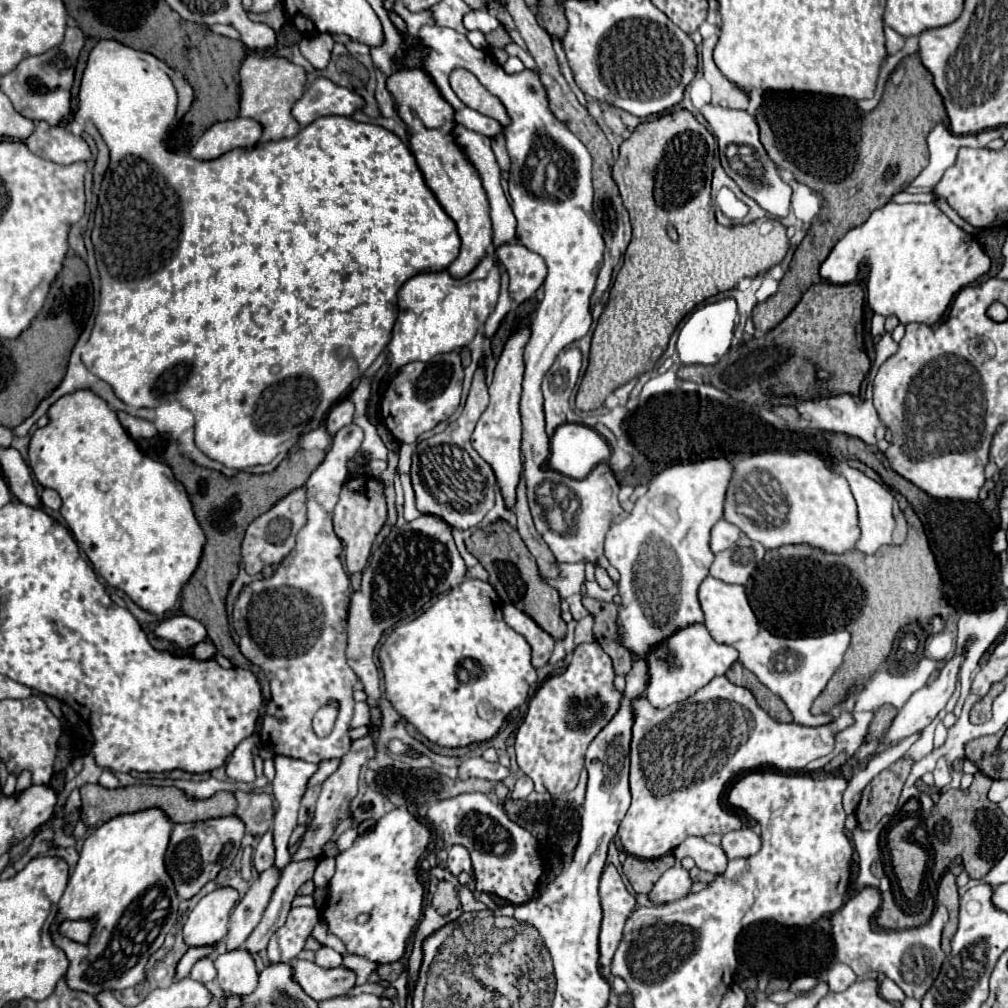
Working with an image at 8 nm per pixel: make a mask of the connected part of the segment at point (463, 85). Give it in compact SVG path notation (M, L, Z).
M457 68L451 72L449 82L451 82L453 92L459 96L459 100L463 104L467 104L469 108L473 108L485 116L499 120L503 126L509 124L503 104L493 94L489 94L473 74L469 74L463 68Z

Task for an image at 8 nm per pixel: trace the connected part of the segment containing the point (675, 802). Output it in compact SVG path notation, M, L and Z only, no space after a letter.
M725 676L713 678L705 688L701 688L695 696L679 704L673 704L665 710L653 710L647 698L639 698L633 702L635 710L635 726L633 726L633 742L631 742L631 806L621 820L619 838L625 852L637 858L661 858L673 848L677 848L687 836L707 836L707 834L725 834L729 830L741 828L741 818L725 800L727 788L741 774L753 770L775 768L779 772L797 772L803 770L811 760L829 754L835 746L835 734L853 724L851 714L847 712L847 702L841 704L841 716L833 724L807 728L791 724L779 724L765 710L761 710L749 694L749 690L741 686L733 686Z

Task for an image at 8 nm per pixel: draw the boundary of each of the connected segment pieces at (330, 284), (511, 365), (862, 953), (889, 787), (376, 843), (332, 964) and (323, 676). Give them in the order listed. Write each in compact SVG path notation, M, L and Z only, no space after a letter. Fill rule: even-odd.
M99 40L91 50L87 68L83 72L78 111L68 123L68 129L76 132L76 125L81 126L81 116L89 116L97 126L95 128L91 122L87 122L85 132L95 140L99 150L93 168L95 184L101 180L103 184L91 234L101 276L101 306L81 360L87 370L107 382L117 398L129 408L157 408L165 402L179 402L195 416L195 446L205 456L225 464L227 468L245 470L249 466L269 464L277 454L295 446L305 432L323 422L327 410L341 398L343 392L347 392L353 380L363 376L363 372L387 346L397 320L399 288L421 272L447 270L449 264L459 256L461 240L455 222L425 184L409 146L403 144L393 132L375 124L357 122L345 116L323 116L313 120L293 138L257 144L255 148L237 148L215 160L195 160L189 154L169 152L165 146L161 146L161 130L169 128L175 118L177 92L167 70L173 69L157 60L153 54L121 46L113 40Z
M523 328L519 332L515 332L505 348L503 354L497 362L495 368L495 376L493 382L489 386L489 396L491 402L487 406L487 410L481 414L473 434L471 434L471 444L473 448L479 452L479 456L493 468L495 478L497 478L497 488L503 496L505 508L513 510L515 502L517 502L517 484L521 480L521 414L517 414L517 402L521 398L521 374L525 370L523 358L521 358L521 350L525 348L525 338L529 338L529 328Z
M863 888L857 896L853 896L845 906L841 906L831 922L833 922L833 938L837 946L837 960L851 966L857 976L865 976L869 972L883 972L891 978L907 996L917 1000L923 998L925 990L937 978L945 954L941 950L941 930L947 922L945 906L937 906L933 916L917 928L905 930L883 930L875 924L875 916L881 906L881 894L877 888Z
M897 760L865 786L859 808L855 812L861 830L875 828L883 816L891 816L895 812L911 766L911 760Z
M399 806L387 812L369 832L357 836L349 850L337 854L337 868L333 878L329 880L329 900L321 912L321 918L327 924L327 932L337 936L351 954L363 956L377 964L389 964L403 958L407 940L413 928L419 924L423 912L425 887L419 880L417 866L429 846L429 840L429 828L421 824L405 806ZM361 912L367 912L371 916L367 924L357 924L357 916Z
M321 946L321 950L315 954L315 962L321 968L337 968L337 966L341 966L341 954L337 954L333 948Z
M349 424L349 426L345 426L345 428L341 428L341 430L337 432L337 436L335 436L335 440L333 440L333 448L327 452L327 458L325 458L323 464L311 474L311 478L309 478L309 482L307 482L307 524L299 530L295 548L293 548L291 554L281 562L281 566L275 570L275 574L271 576L271 580L269 580L269 578L263 578L263 580L257 580L257 582L247 584L247 586L243 588L243 592L239 594L239 598L237 598L237 602L235 602L235 608L233 608L233 620L235 620L233 626L235 626L235 632L239 634L239 648L241 648L243 656L245 656L247 660L251 660L253 664L261 666L263 672L265 672L265 666L267 666L267 672L269 672L267 678L269 678L269 684L271 684L271 702L269 702L267 708L265 708L265 716L263 716L263 724L261 724L261 732L259 732L259 734L261 734L263 746L265 746L267 750L271 750L273 754L281 754L281 756L289 756L289 758L299 758L299 760L315 762L315 764L319 764L319 762L323 762L323 760L329 760L329 758L341 758L341 756L345 756L345 754L349 752L347 728L349 728L349 722L351 722L351 718L353 718L353 704L355 704L355 700L353 700L353 686L355 686L355 682L357 682L355 672L347 666L347 660L345 660L345 646L347 646L347 608L349 608L349 596L351 596L351 592L349 592L351 582L349 582L349 576L345 574L343 564L341 564L343 544L341 544L341 540L337 538L337 534L335 534L335 530L333 530L333 508L335 508L335 504L339 502L339 490L341 490L341 486L343 486L345 478L347 478L347 462L349 462L349 460L353 458L353 454L359 450L361 442L363 442L363 430L361 430L359 426L355 426L355 424ZM307 596L315 598L315 600L321 604L323 610L307 610L307 602L305 602ZM329 700L339 700L339 704L341 704L341 706L339 706L339 716L337 716L337 722L335 722L333 732L331 732L327 738L317 738L315 732L313 732L313 728L311 728L311 720L313 720L313 714L315 714L321 706L325 706Z

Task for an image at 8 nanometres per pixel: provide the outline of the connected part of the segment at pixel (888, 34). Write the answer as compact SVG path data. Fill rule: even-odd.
M885 26L885 48L887 48L887 54L895 54L903 48L905 44L905 38L901 34L897 34L895 30L891 30L889 26Z

